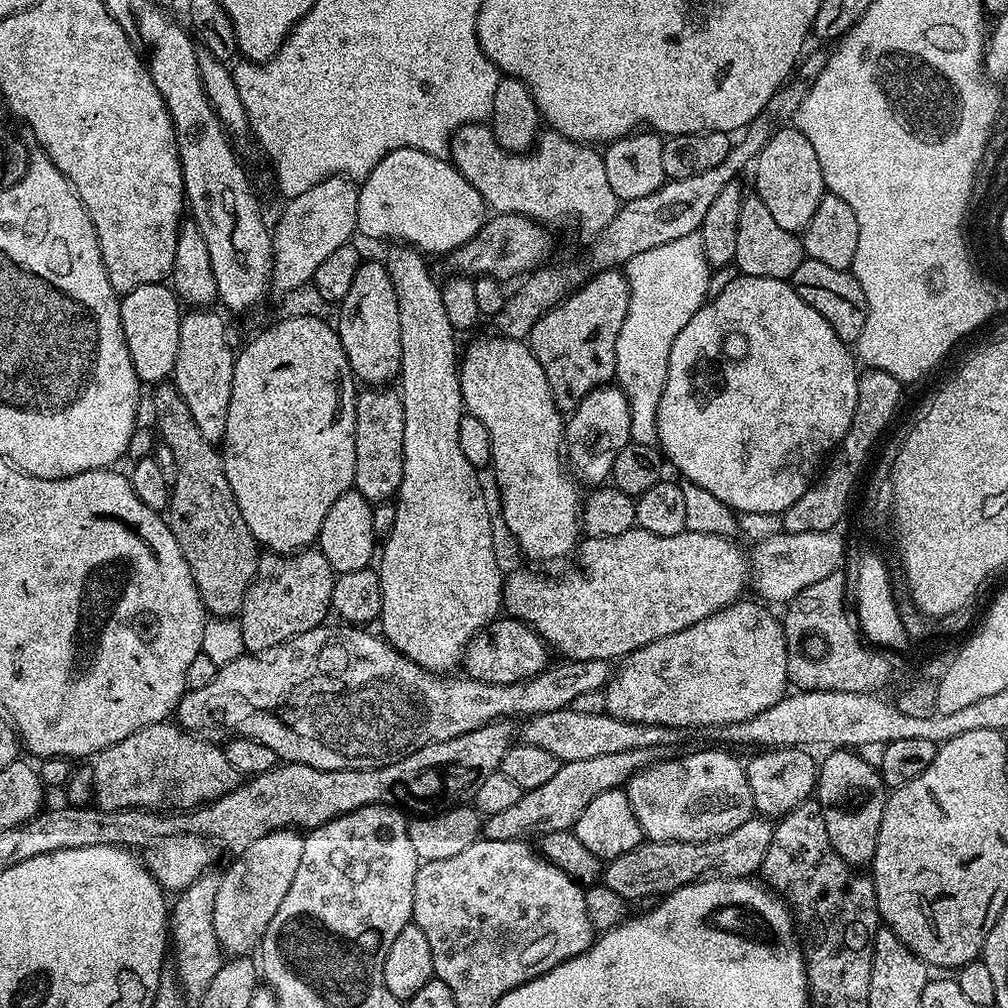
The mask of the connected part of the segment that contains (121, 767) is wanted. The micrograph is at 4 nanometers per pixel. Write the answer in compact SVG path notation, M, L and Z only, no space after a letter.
M165 722L163 724L151 724L134 734L130 738L122 738L122 742L114 742L105 752L99 753L91 765L92 770L92 791L94 800L102 808L148 808L152 812L190 812L202 804L209 804L211 800L217 800L220 796L225 796L227 792L232 792L239 788L242 783L242 777L230 762L226 762L226 754L219 743L211 740L203 740L198 734L189 734L176 722Z

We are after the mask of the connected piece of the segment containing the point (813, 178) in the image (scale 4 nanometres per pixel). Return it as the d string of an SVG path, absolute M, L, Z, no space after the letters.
M795 126L779 128L775 134L761 148L754 161L756 168L755 195L762 198L766 210L774 217L774 222L782 226L782 230L800 234L806 226L810 226L810 218L814 218L814 210L818 210L818 202L826 195L824 179L822 178L822 166L818 166L818 154L814 154L814 146L810 146L806 134L799 132Z

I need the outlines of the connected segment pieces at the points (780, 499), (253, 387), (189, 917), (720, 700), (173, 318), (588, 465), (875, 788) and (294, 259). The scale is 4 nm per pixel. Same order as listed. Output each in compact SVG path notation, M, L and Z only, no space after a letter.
M740 274L734 282L726 286L726 290L719 294L718 298L705 300L694 318L686 322L686 327L679 332L678 338L674 338L674 347L670 349L670 366L666 374L666 390L662 390L662 402L658 402L658 446L667 463L671 467L673 464L685 481L696 483L703 490L710 491L718 501L732 508L733 512L782 514L787 508L794 506L794 502L798 502L802 494L806 494L812 481L817 479L826 457L842 443L844 435L850 430L857 402L857 357L850 351L849 345L843 344L838 334L830 330L830 322L826 322L826 318L822 318L822 314L818 314L814 306L806 306L806 302L798 298L789 281Z
M288 316L277 324L260 332L244 349L235 353L234 386L230 390L230 414L226 414L226 434L222 441L222 455L226 482L230 482L230 490L234 490L234 498L238 502L238 510L242 510L242 518L246 518L246 526L250 526L250 534L254 534L257 545L270 552L287 554L298 552L301 548L313 547L320 539L322 518L326 518L330 506L342 498L354 485L354 418L356 417L356 393L358 381L352 374L352 367L346 358L346 350L340 341L340 333L324 320L316 316Z
M215 871L205 872L178 893L176 905L173 903L170 908L170 948L174 956L176 952L176 979L184 987L184 995L192 1002L206 994L206 986L210 986L222 963L222 949L214 932L214 900L219 882L220 876Z
M741 598L702 618L702 622L694 622L694 626L686 626L686 630L678 630L678 634L658 638L623 657L621 668L613 671L604 692L608 715L639 724L711 730L722 724L746 722L746 718L770 710L790 688L784 625L764 609L767 607L763 603L748 599Z
M167 283L147 284L123 293L120 301L122 332L141 385L163 384L171 377L178 358L182 301Z
M605 386L596 388L567 417L564 425L564 442L563 447L566 449L566 464L570 469L573 477L577 481L583 482L588 486L600 486L605 483L612 475L614 458L618 458L622 446L626 446L631 441L630 434L630 402L626 394L618 386Z
M832 750L827 753L825 760L821 759L816 774L816 791L814 799L820 804L822 814L826 818L826 834L830 834L830 846L853 866L871 865L874 850L878 846L878 830L882 826L882 814L886 810L886 802L890 795L884 787L884 779L880 777L877 765L863 760L861 753L856 750Z
M331 176L306 190L306 194L298 194L298 198L287 201L283 206L284 213L280 221L274 224L272 233L272 282L271 287L280 292L292 292L304 283L311 281L316 275L318 266L338 250L338 246L349 243L357 235L356 219L358 218L358 194L360 189L357 181L347 176Z

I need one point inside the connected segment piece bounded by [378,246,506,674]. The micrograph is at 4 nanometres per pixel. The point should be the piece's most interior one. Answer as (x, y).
(441, 585)

